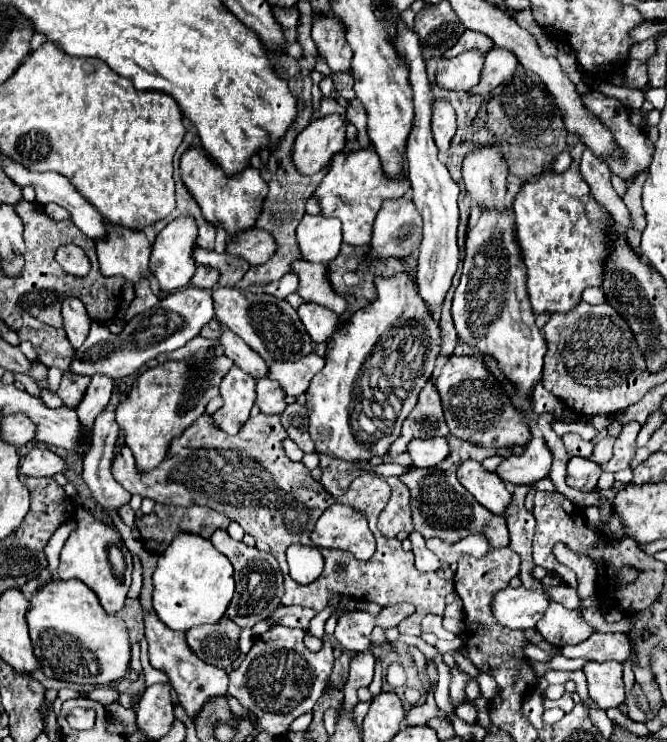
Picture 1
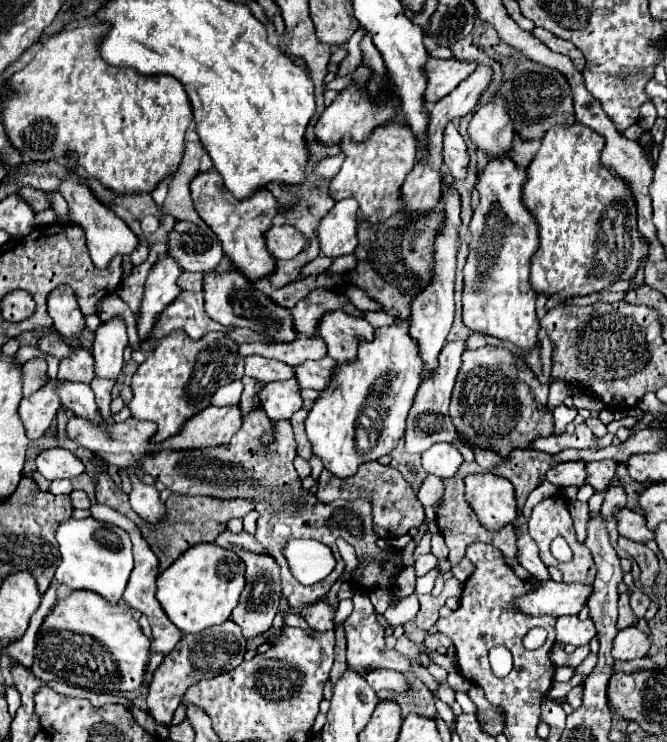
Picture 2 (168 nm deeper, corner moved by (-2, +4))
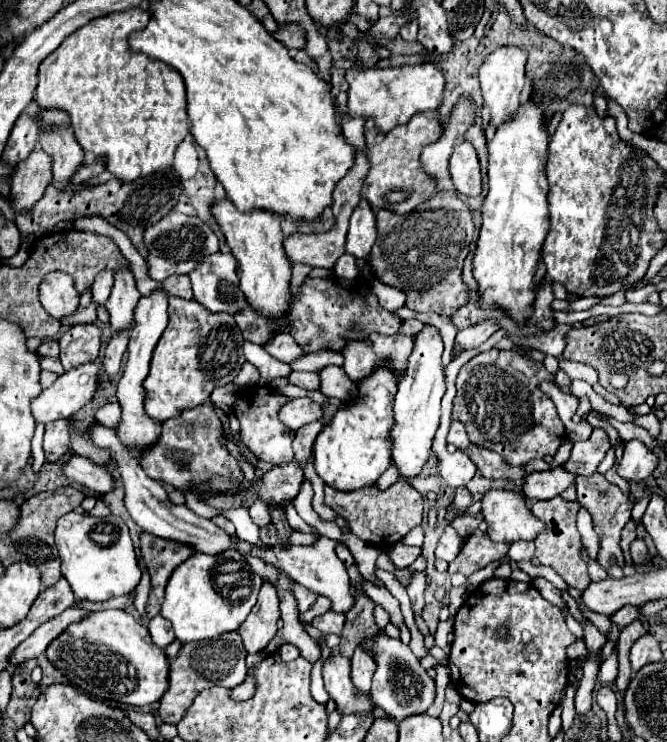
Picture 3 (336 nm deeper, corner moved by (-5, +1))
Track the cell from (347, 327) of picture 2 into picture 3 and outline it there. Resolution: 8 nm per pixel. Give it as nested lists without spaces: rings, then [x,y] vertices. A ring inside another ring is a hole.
[[[372,332],[366,340],[348,340],[342,356],[344,356],[344,372],[358,382],[360,378],[366,378],[376,366],[376,362],[392,362],[392,368],[402,376],[404,374],[404,362],[408,362],[408,354],[412,352],[414,338],[404,334],[376,334]]]

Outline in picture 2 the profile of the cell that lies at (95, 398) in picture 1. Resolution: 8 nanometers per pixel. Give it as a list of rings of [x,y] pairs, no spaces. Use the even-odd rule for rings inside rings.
[[[115,317],[95,331],[93,357],[95,357],[95,375],[117,379],[123,367],[123,349],[127,347],[127,331],[125,321]]]

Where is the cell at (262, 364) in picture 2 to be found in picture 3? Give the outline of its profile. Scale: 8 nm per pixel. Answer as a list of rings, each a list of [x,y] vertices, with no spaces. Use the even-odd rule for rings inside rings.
[[[290,372],[286,376],[286,380],[294,386],[300,386],[300,388],[308,388],[308,390],[318,390],[320,386],[320,378],[316,372]]]

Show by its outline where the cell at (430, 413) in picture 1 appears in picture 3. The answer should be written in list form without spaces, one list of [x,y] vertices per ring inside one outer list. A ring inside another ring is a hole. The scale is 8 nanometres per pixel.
[[[482,322],[482,324],[476,324],[476,326],[464,328],[456,334],[456,344],[462,348],[462,352],[474,350],[482,342],[486,342],[496,330],[498,330],[498,326],[494,322]]]

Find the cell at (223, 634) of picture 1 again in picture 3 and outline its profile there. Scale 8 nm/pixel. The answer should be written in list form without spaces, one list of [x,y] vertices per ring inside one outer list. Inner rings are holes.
[[[224,632],[218,638],[182,644],[176,660],[170,664],[168,690],[160,698],[158,714],[162,722],[178,724],[180,718],[184,716],[184,710],[188,710],[188,706],[192,704],[192,698],[196,698],[200,690],[208,686],[216,686],[216,684],[234,688],[244,678],[246,678],[246,650],[244,650],[244,642],[238,632]]]

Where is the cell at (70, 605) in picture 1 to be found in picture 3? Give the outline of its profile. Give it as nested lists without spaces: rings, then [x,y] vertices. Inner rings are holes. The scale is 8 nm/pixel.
[[[124,610],[90,612],[50,642],[46,658],[72,686],[98,700],[146,706],[158,702],[168,690],[168,660],[164,650],[154,646],[148,628]]]

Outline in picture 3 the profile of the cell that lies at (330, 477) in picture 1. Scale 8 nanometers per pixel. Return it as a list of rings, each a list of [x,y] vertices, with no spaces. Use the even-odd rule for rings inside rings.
[[[404,480],[394,482],[388,490],[380,490],[376,484],[352,492],[342,492],[332,486],[324,486],[324,494],[324,504],[348,520],[352,534],[378,548],[388,548],[400,542],[414,526],[420,526],[422,522],[424,498]]]

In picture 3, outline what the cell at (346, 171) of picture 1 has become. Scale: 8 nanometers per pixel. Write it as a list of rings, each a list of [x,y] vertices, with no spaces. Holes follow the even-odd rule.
[[[418,112],[412,116],[406,124],[380,134],[372,126],[372,122],[364,124],[364,136],[366,136],[366,158],[370,164],[368,176],[362,182],[360,196],[366,198],[372,206],[372,210],[392,210],[394,214],[406,214],[414,210],[418,204],[432,198],[436,192],[434,182],[420,170],[420,152],[424,146],[436,142],[440,136],[440,124],[438,124],[438,112]]]

